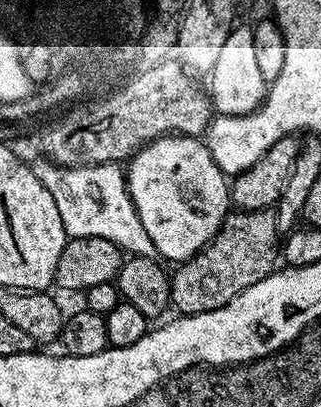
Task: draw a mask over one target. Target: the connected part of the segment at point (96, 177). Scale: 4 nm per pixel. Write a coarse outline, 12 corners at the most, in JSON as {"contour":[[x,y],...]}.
{"contour":[[33,163],[67,239],[159,257],[119,163]]}

